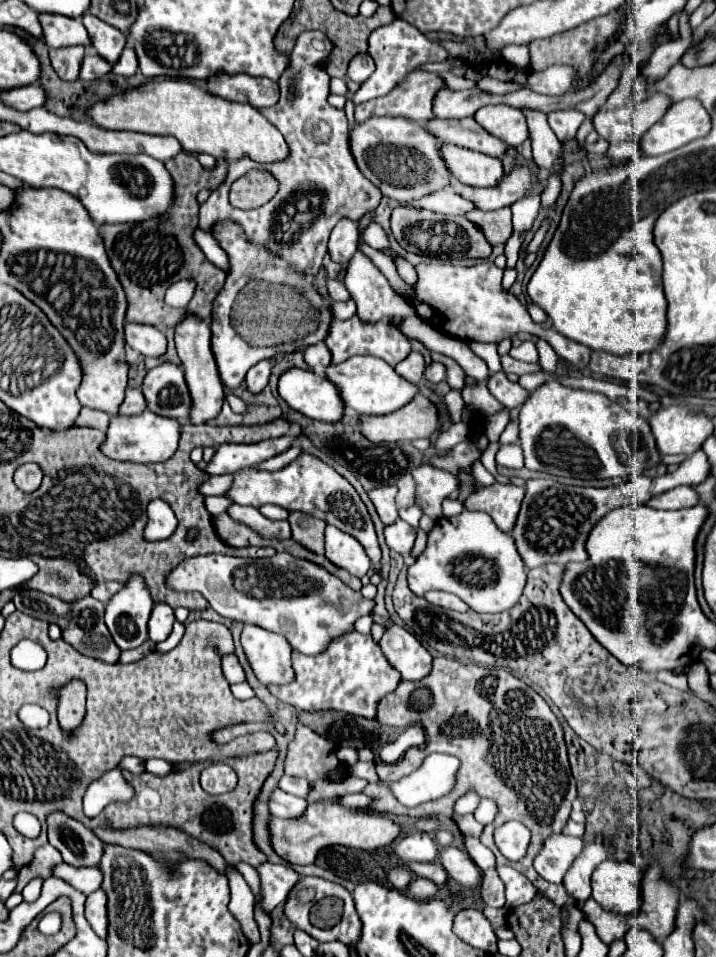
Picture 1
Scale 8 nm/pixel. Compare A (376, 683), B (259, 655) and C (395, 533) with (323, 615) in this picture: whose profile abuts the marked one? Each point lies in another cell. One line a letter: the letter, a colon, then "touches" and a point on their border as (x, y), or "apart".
A: touches (324, 648)
B: touches (271, 630)
C: apart

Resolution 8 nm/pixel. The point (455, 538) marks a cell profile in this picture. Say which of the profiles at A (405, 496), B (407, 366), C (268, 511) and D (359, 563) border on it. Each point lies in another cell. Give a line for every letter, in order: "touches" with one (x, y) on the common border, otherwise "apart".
A: apart
B: apart
C: apart
D: apart

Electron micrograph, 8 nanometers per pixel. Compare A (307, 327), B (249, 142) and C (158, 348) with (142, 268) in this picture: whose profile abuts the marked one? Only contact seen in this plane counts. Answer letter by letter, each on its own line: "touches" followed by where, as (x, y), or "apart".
A: touches (217, 295)
B: touches (189, 152)
C: touches (145, 324)

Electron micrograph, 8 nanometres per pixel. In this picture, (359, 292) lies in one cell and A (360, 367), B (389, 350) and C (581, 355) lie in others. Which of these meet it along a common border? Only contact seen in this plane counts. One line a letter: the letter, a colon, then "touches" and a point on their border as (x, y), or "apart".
A: apart
B: touches (370, 323)
C: touches (411, 306)

